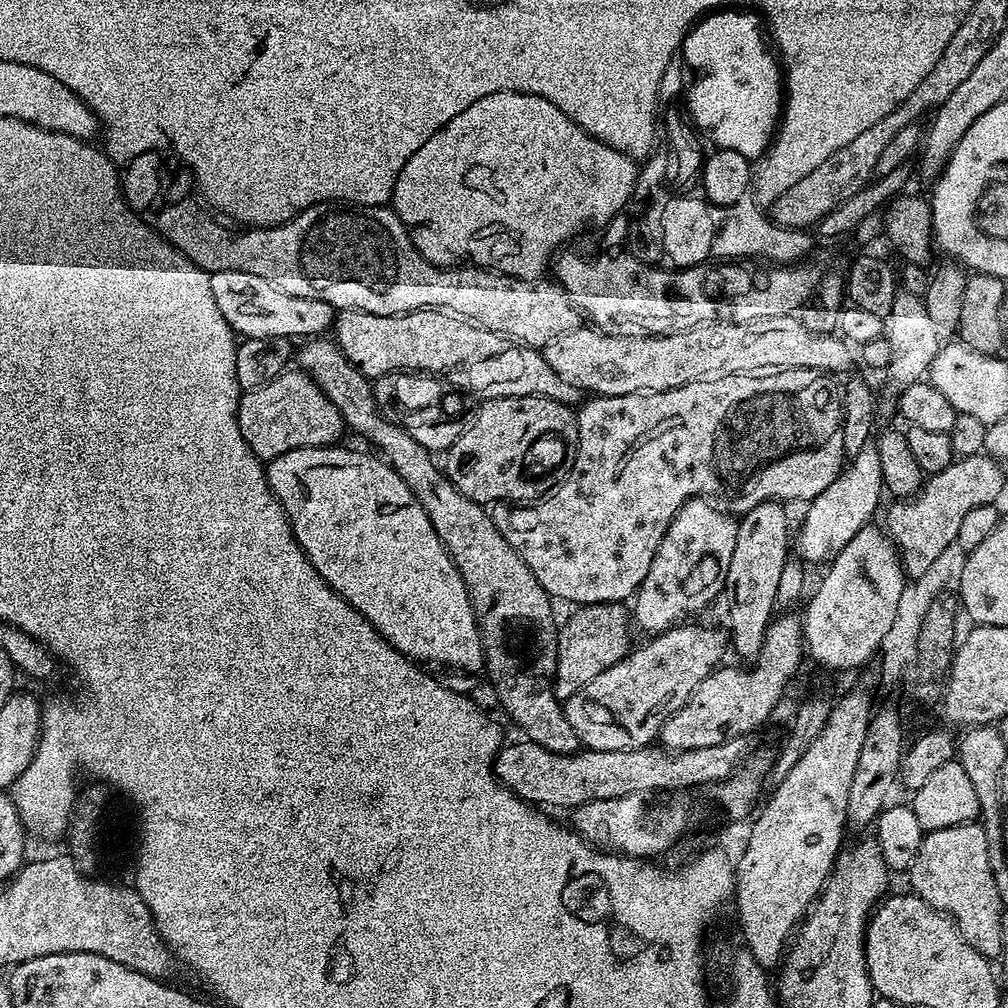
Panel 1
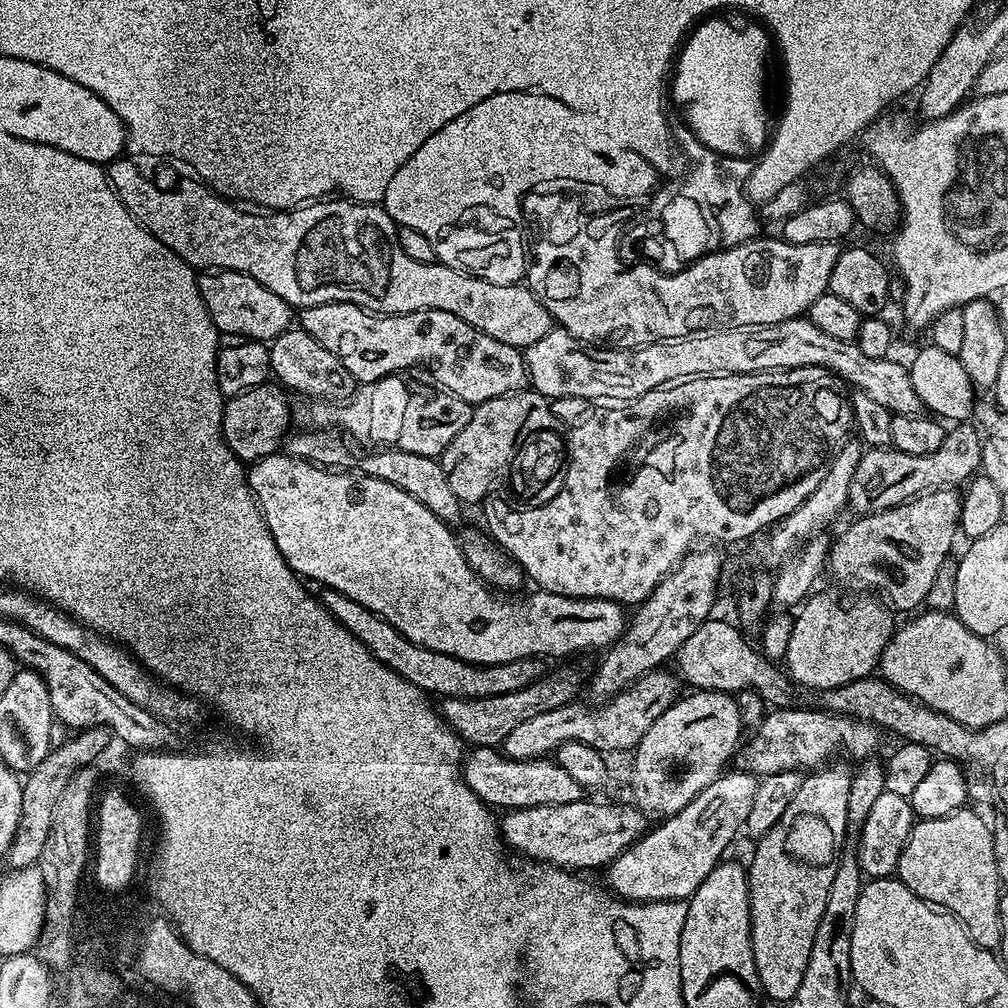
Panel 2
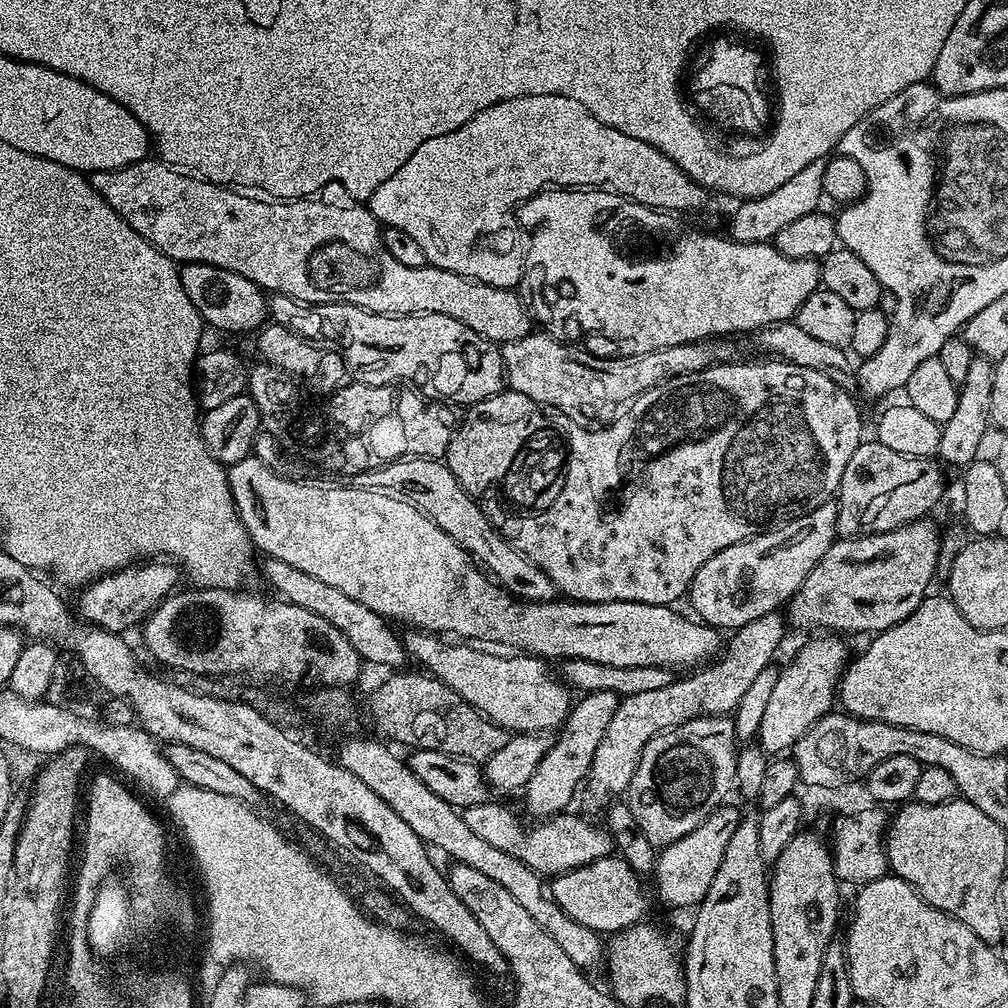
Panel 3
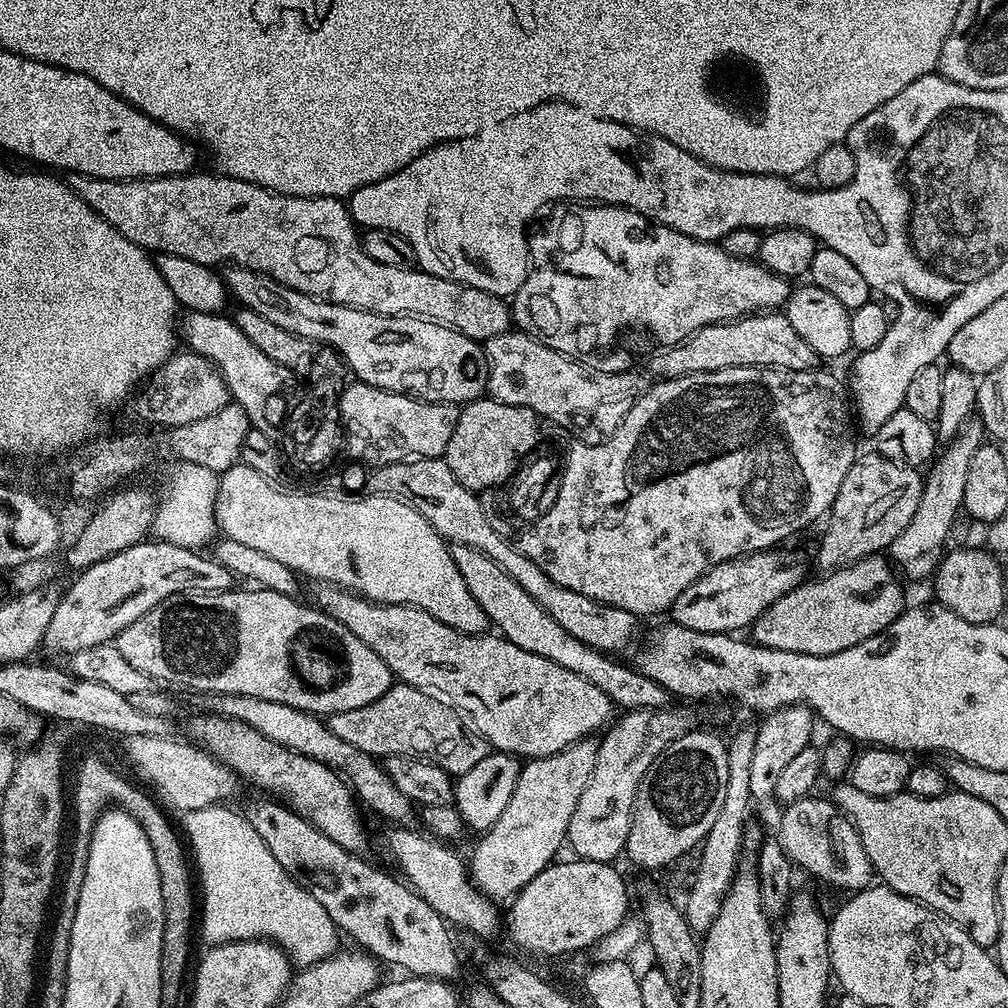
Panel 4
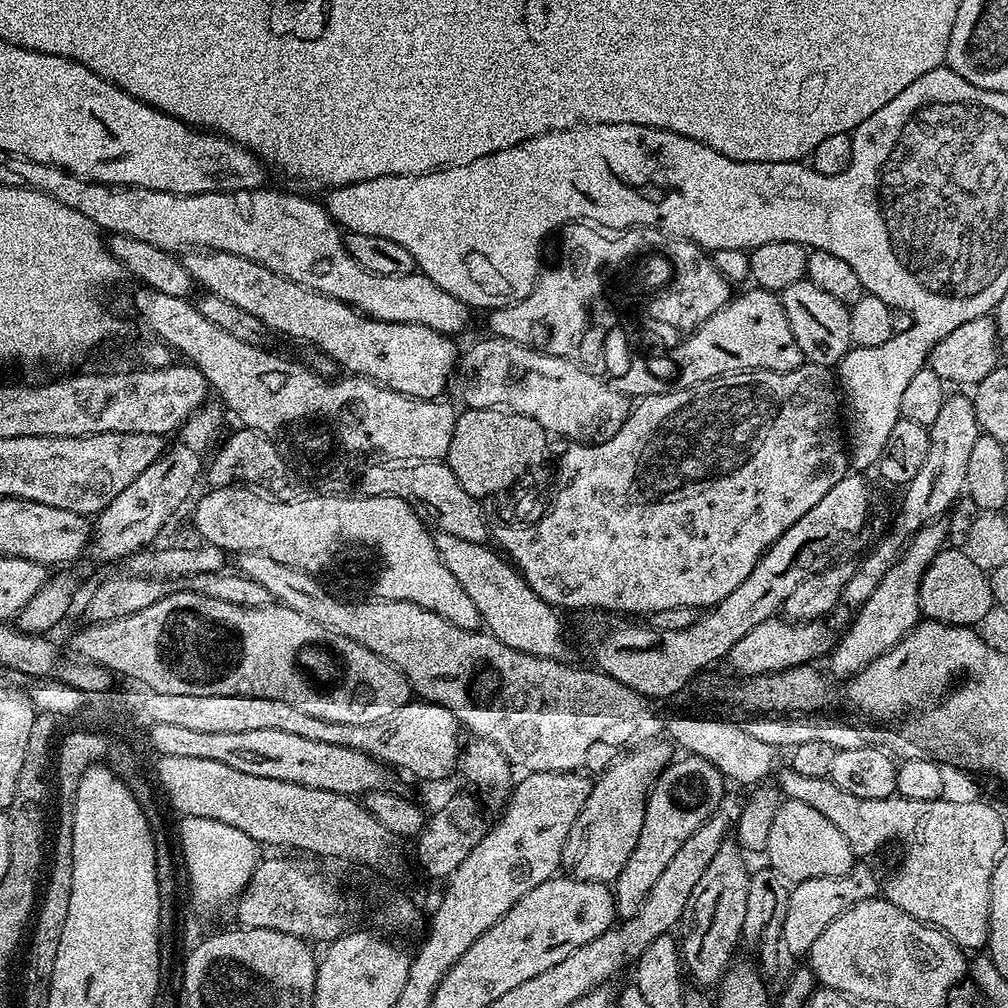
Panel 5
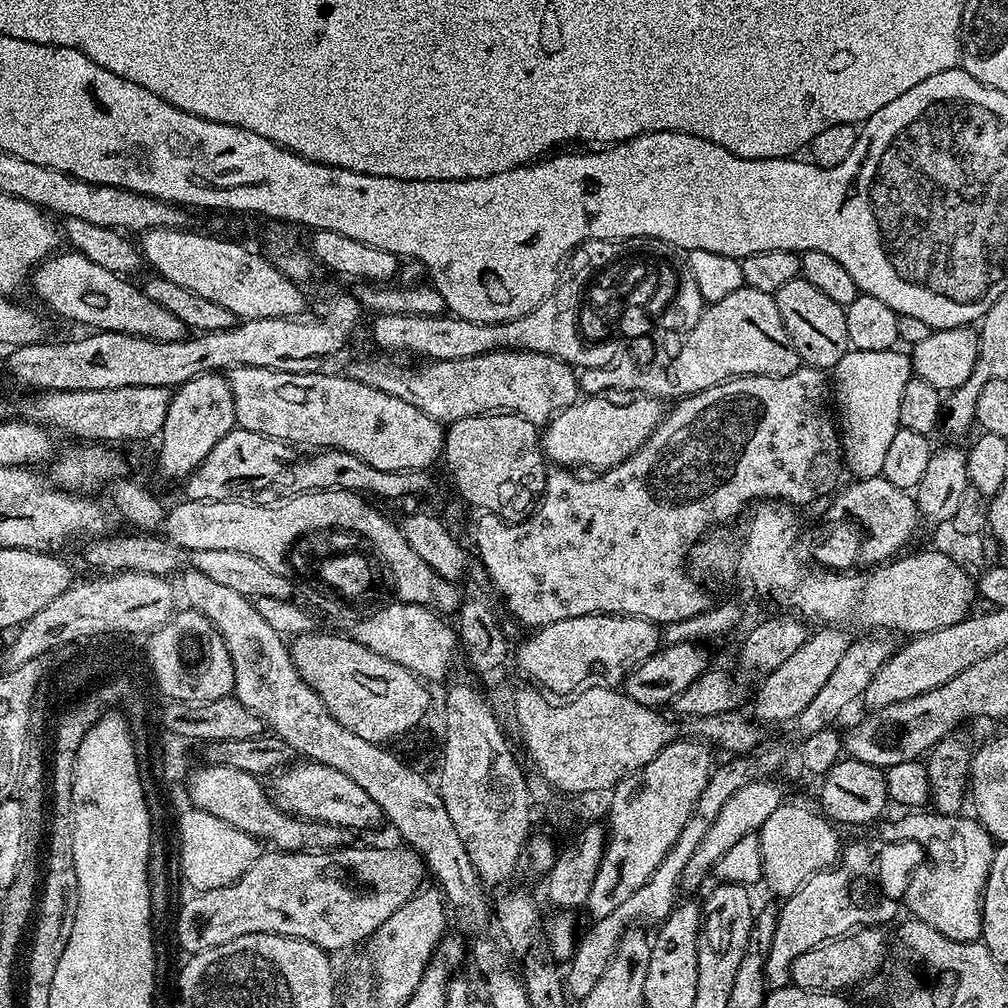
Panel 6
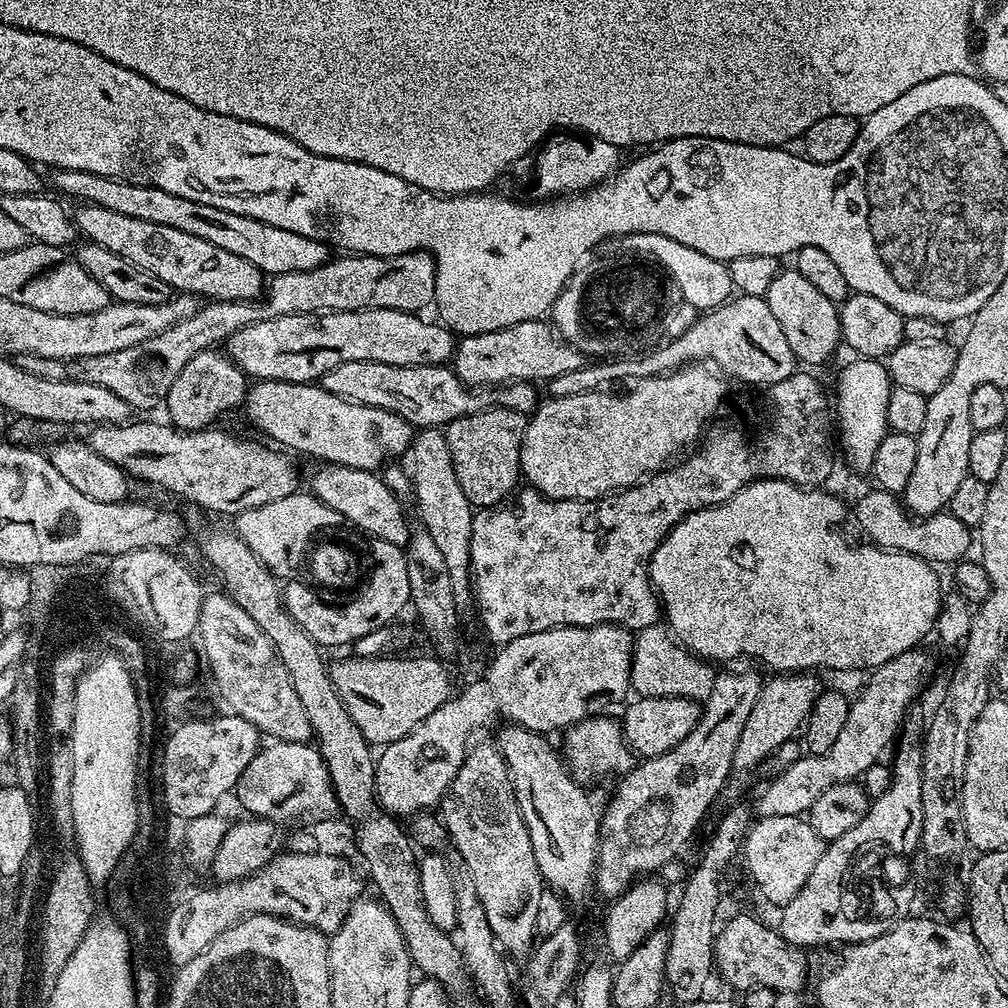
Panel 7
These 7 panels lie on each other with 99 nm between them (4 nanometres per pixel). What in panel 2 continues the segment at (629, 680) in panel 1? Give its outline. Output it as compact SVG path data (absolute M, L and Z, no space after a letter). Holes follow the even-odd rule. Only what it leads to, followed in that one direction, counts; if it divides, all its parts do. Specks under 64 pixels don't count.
M653 670L631 683L626 688L621 688L615 696L611 697L600 708L587 708L581 702L563 704L558 710L542 712L542 728L514 727L510 734L506 734L502 745L504 755L512 760L536 760L555 753L556 748L567 740L581 740L605 754L611 752L624 752L635 749L636 743L650 730L655 719L663 714L668 707L678 699L676 684L678 680L671 671Z

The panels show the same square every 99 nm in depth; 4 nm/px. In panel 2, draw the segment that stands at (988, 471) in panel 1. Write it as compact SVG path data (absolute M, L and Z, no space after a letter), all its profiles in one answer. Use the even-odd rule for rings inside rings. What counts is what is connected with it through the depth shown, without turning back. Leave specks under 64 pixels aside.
M955 487L936 488L893 508L861 515L836 541L831 541L827 571L832 571L840 584L853 584L856 590L871 589L897 613L919 609L942 560L952 555L954 530L960 526L961 499Z

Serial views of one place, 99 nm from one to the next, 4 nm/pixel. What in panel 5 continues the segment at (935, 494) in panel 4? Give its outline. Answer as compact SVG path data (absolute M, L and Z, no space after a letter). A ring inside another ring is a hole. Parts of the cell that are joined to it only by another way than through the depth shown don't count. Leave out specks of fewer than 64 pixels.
M935 522L921 528L904 545L903 555L897 563L886 571L873 596L861 605L855 613L856 621L844 632L844 637L835 641L830 653L832 672L847 678L860 671L883 652L890 651L911 628L922 619L920 611L920 583L934 558L946 544L946 528L943 523Z

